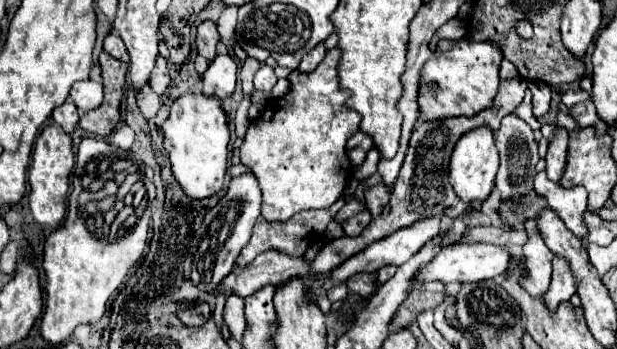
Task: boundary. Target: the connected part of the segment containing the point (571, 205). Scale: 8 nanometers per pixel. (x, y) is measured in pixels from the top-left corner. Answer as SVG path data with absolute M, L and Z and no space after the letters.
M537 173L535 177L535 191L537 195L543 195L547 199L547 205L557 211L557 215L563 219L567 229L583 241L589 233L589 227L583 219L587 211L587 191L583 187L563 189L557 183L549 181L545 173Z

